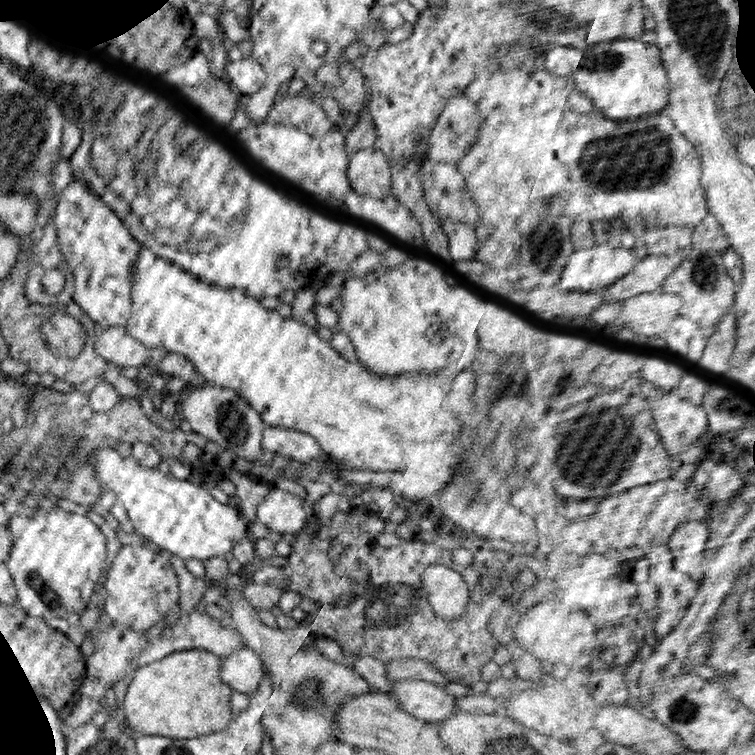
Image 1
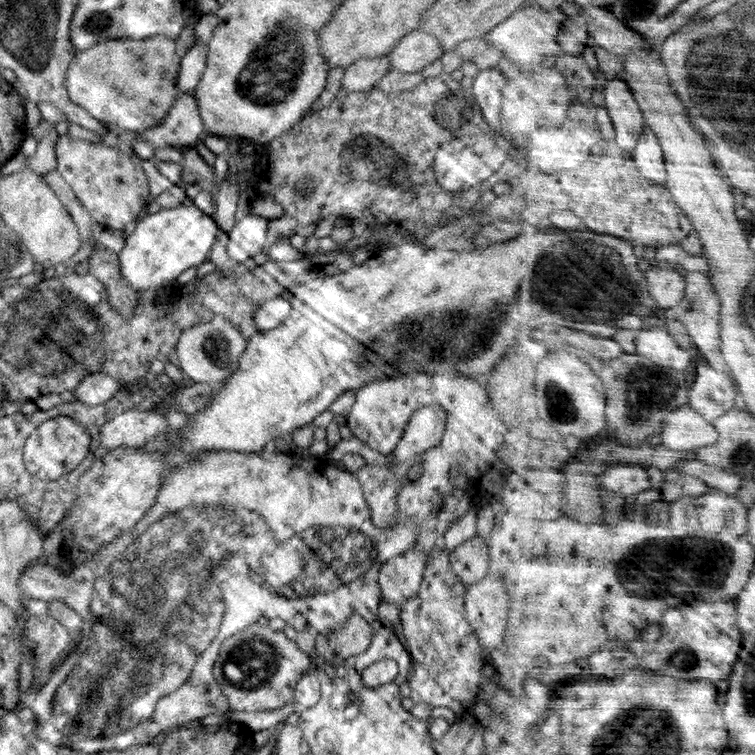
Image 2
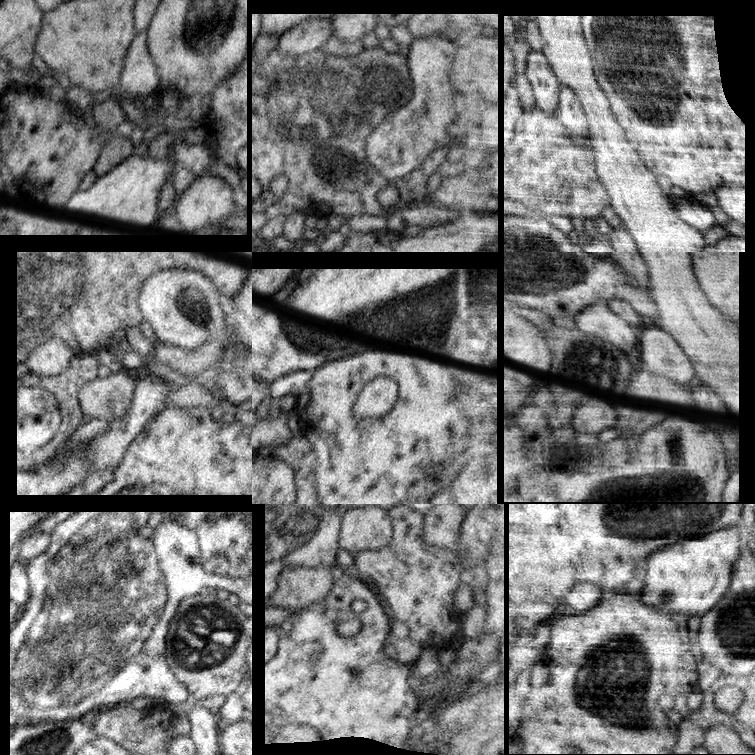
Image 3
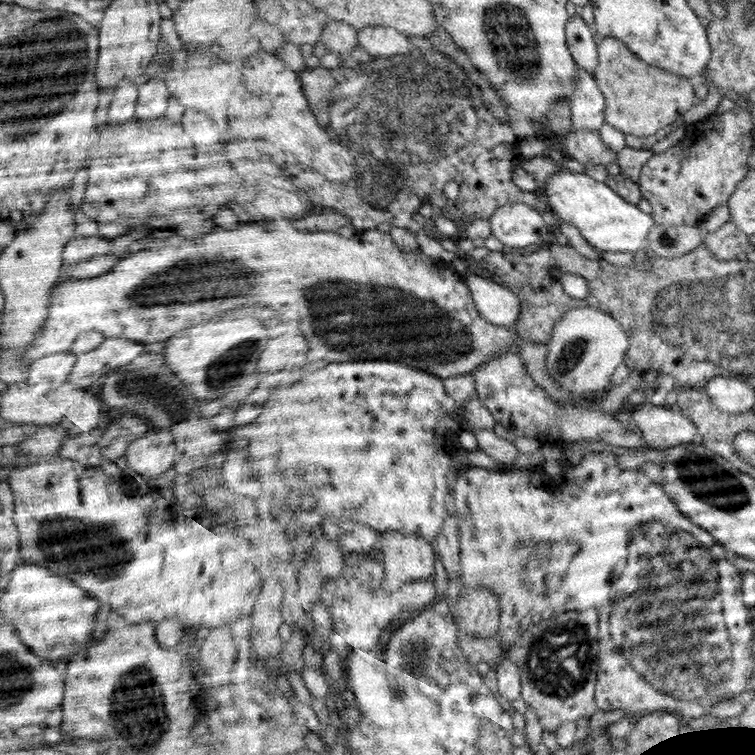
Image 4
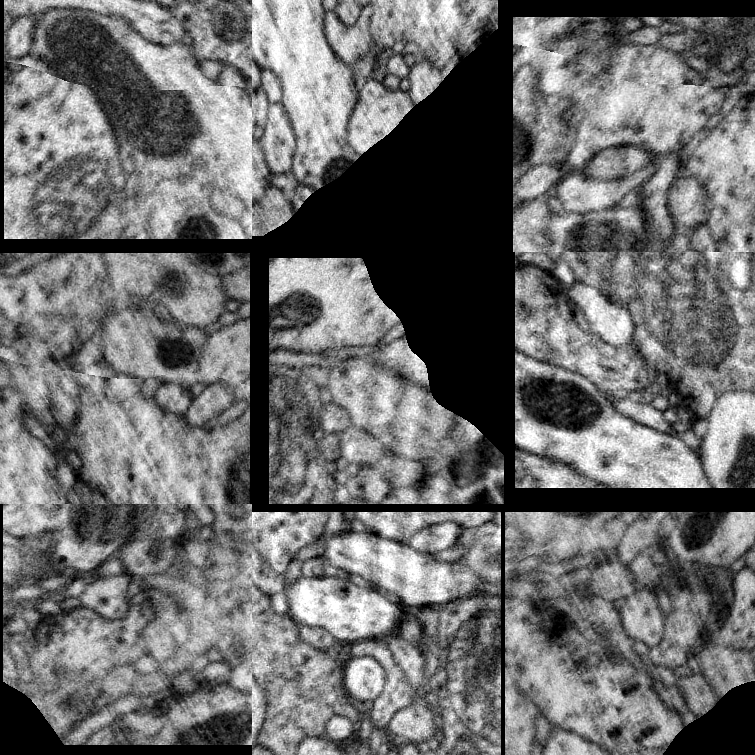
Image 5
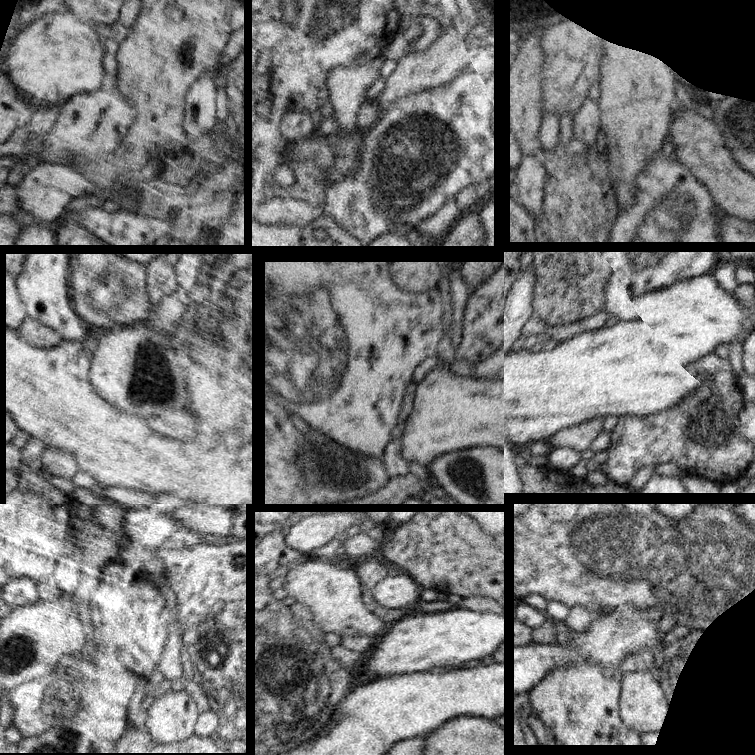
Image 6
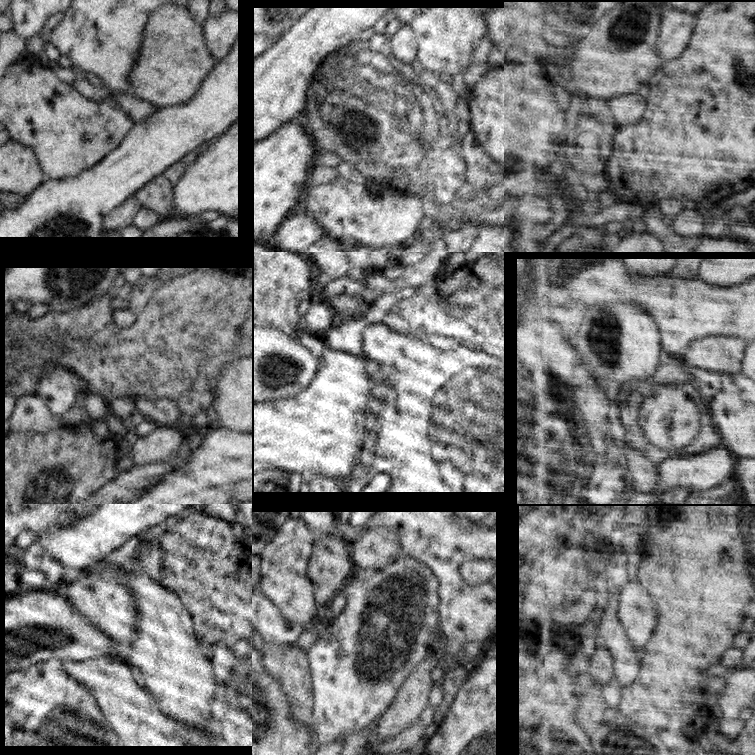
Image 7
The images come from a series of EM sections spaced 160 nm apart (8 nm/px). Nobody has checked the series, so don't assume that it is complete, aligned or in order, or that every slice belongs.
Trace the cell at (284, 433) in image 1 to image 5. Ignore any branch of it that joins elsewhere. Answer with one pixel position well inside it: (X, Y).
(315, 754)

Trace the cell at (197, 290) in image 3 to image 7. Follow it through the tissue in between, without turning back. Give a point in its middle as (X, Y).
(258, 365)

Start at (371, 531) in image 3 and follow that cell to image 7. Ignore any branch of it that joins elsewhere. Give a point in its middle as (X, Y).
(378, 547)

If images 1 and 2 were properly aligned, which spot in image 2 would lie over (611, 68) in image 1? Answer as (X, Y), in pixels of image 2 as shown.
(674, 660)

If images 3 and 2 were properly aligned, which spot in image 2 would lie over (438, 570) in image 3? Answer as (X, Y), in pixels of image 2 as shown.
(457, 624)

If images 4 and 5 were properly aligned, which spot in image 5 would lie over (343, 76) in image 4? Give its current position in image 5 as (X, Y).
(317, 462)

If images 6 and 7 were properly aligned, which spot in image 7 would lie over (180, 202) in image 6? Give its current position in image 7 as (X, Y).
(618, 524)

